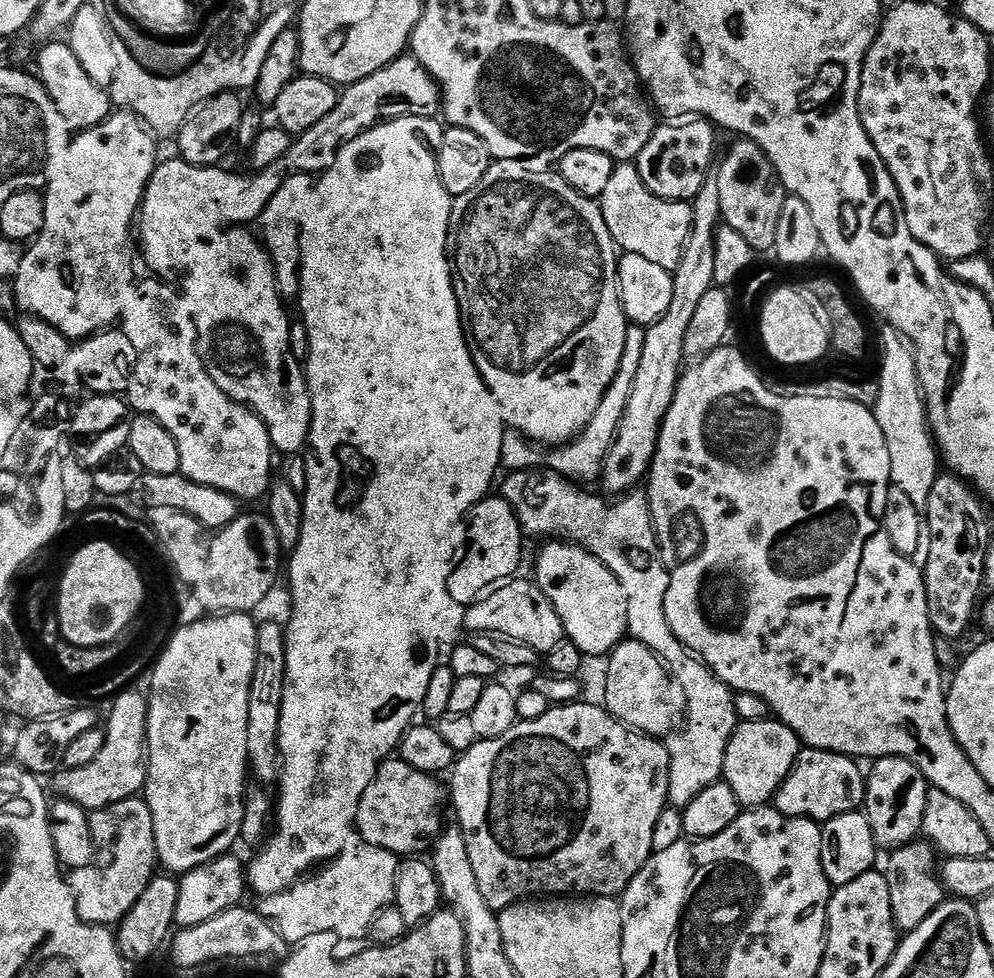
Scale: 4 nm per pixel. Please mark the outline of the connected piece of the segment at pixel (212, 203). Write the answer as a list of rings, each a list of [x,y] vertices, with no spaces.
[[[405,54],[400,56],[395,60],[393,64],[386,65],[382,70],[378,70],[374,74],[370,74],[370,78],[362,78],[358,82],[354,82],[353,84],[347,85],[340,92],[340,100],[334,106],[334,110],[330,114],[326,114],[326,118],[322,118],[322,122],[318,122],[318,126],[314,126],[310,130],[306,130],[302,133],[301,136],[295,137],[292,141],[292,145],[289,146],[287,154],[285,154],[282,163],[275,164],[274,166],[270,166],[269,168],[263,170],[253,171],[251,174],[253,176],[239,176],[236,172],[227,172],[224,169],[224,166],[213,166],[210,168],[203,168],[202,166],[194,166],[190,162],[186,162],[185,160],[179,158],[173,158],[173,160],[168,160],[165,162],[157,163],[156,169],[154,170],[154,174],[150,178],[150,182],[146,186],[146,190],[144,191],[144,197],[142,198],[142,202],[140,203],[140,212],[142,213],[142,224],[144,220],[144,229],[139,229],[138,232],[138,252],[144,255],[144,260],[147,264],[147,271],[149,273],[154,274],[157,268],[160,268],[160,271],[155,275],[160,278],[168,278],[172,271],[175,270],[176,267],[179,266],[180,263],[184,260],[184,255],[187,254],[188,251],[191,250],[192,247],[197,244],[197,246],[203,246],[208,243],[209,240],[215,238],[215,236],[220,235],[221,232],[227,232],[229,228],[235,228],[237,226],[252,226],[248,224],[252,224],[261,219],[263,211],[266,210],[267,204],[270,202],[272,198],[274,198],[274,194],[280,187],[282,187],[286,181],[286,173],[288,174],[305,174],[304,172],[316,172],[315,174],[323,174],[328,171],[330,166],[334,166],[334,162],[336,161],[336,156],[341,152],[346,145],[350,143],[354,138],[358,138],[364,132],[370,131],[371,128],[376,127],[378,124],[383,124],[390,120],[397,120],[398,118],[410,118],[413,116],[414,118],[422,118],[423,116],[431,116],[433,118],[439,117],[442,112],[442,101],[440,99],[440,88],[436,84],[436,79],[428,73],[423,66],[416,61],[416,57],[411,54]]]

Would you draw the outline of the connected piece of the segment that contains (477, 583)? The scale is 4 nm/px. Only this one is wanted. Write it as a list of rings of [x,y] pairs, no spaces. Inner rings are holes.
[[[489,494],[478,501],[466,517],[466,528],[467,524],[468,541],[464,544],[464,553],[461,556],[459,553],[448,579],[448,593],[456,606],[474,604],[489,590],[511,581],[519,573],[516,571],[524,556],[526,533],[503,496]]]

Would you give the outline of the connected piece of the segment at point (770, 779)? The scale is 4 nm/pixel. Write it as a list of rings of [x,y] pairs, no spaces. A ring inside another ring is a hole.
[[[769,718],[758,722],[737,723],[736,733],[730,738],[725,752],[723,783],[734,790],[734,798],[745,809],[767,805],[790,774],[800,757],[802,745],[799,738],[781,720]]]

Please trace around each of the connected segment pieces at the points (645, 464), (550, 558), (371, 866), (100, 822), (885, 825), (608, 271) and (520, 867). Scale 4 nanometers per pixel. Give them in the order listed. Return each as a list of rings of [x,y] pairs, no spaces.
[[[714,182],[704,185],[704,189],[691,201],[692,229],[684,247],[682,258],[672,273],[674,294],[670,298],[670,306],[662,314],[658,322],[644,328],[645,341],[642,347],[642,358],[639,359],[638,372],[634,377],[630,396],[626,401],[625,412],[621,416],[613,444],[605,456],[602,483],[603,491],[627,494],[637,487],[636,484],[647,477],[652,460],[656,456],[656,447],[660,437],[660,427],[670,410],[670,402],[674,402],[676,383],[682,375],[680,363],[686,360],[684,342],[686,330],[694,313],[702,302],[702,298],[716,284],[714,278],[714,238],[716,229],[721,223],[720,203],[718,202],[718,186]]]
[[[548,542],[536,556],[534,583],[562,618],[564,635],[585,657],[607,657],[628,636],[626,594],[614,574],[586,548]]]
[[[353,843],[335,859],[317,867],[315,871],[297,880],[284,892],[263,897],[259,901],[258,910],[262,918],[271,920],[275,924],[282,938],[292,946],[311,941],[313,939],[311,936],[320,936],[323,932],[329,932],[332,936],[341,936],[344,940],[363,941],[370,930],[370,922],[374,922],[374,914],[378,914],[378,910],[383,908],[393,907],[394,882],[400,869],[400,862],[401,857],[395,852],[382,850],[373,844]]]
[[[133,798],[114,802],[114,806],[106,806],[102,810],[91,813],[92,846],[94,863],[86,868],[77,868],[67,877],[72,887],[74,902],[77,903],[77,914],[86,924],[116,926],[124,915],[142,898],[142,890],[157,875],[158,861],[156,858],[156,839],[154,838],[154,818],[150,814],[148,804],[143,798]]]
[[[887,756],[875,761],[871,768],[872,773],[869,771],[866,776],[862,811],[870,822],[877,845],[881,849],[895,850],[911,844],[922,832],[923,812],[930,789],[927,778],[914,762],[901,756]]]
[[[519,160],[495,161],[486,170],[486,174],[482,174],[482,182],[478,182],[474,190],[466,190],[466,194],[455,197],[452,201],[448,227],[448,259],[452,265],[452,285],[458,298],[460,321],[464,327],[464,336],[468,339],[468,349],[486,386],[498,402],[505,425],[540,446],[563,446],[573,441],[590,422],[607,388],[618,374],[630,325],[620,305],[620,289],[616,286],[616,241],[612,239],[606,226],[599,203],[593,197],[583,196],[581,192],[571,188],[555,171],[533,170],[527,163]]]
[[[562,704],[549,707],[548,712],[533,720],[520,720],[506,734],[489,740],[477,739],[469,752],[463,753],[451,769],[450,804],[456,807],[456,820],[466,842],[466,854],[470,854],[470,866],[474,866],[474,878],[478,878],[478,890],[486,898],[486,906],[493,910],[509,908],[520,900],[529,898],[563,898],[566,896],[619,897],[630,882],[646,866],[654,846],[654,825],[658,814],[669,807],[670,754],[663,739],[641,734],[617,720],[607,707],[596,704]]]

